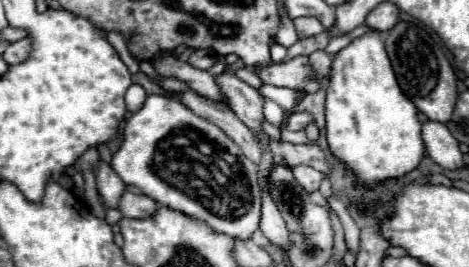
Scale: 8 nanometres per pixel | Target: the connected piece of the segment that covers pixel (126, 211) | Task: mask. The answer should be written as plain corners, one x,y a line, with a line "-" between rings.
124,192
122,200
120,200
120,212
126,216
126,218
138,218
138,220
144,220
144,218
152,218
158,210
158,204
144,196
144,194
132,194
132,192

